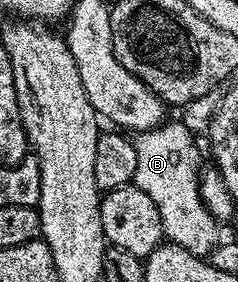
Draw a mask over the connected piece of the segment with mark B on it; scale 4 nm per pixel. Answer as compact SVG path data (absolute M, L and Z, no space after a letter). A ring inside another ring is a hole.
M162 122L132 137L135 146L133 183L151 197L151 202L155 202L155 210L159 210L159 218L163 222L164 239L168 243L183 246L183 250L191 254L205 258L216 250L219 243L219 221L209 213L201 197L201 152L193 141L196 140L194 133L189 132L185 124L169 123Z

